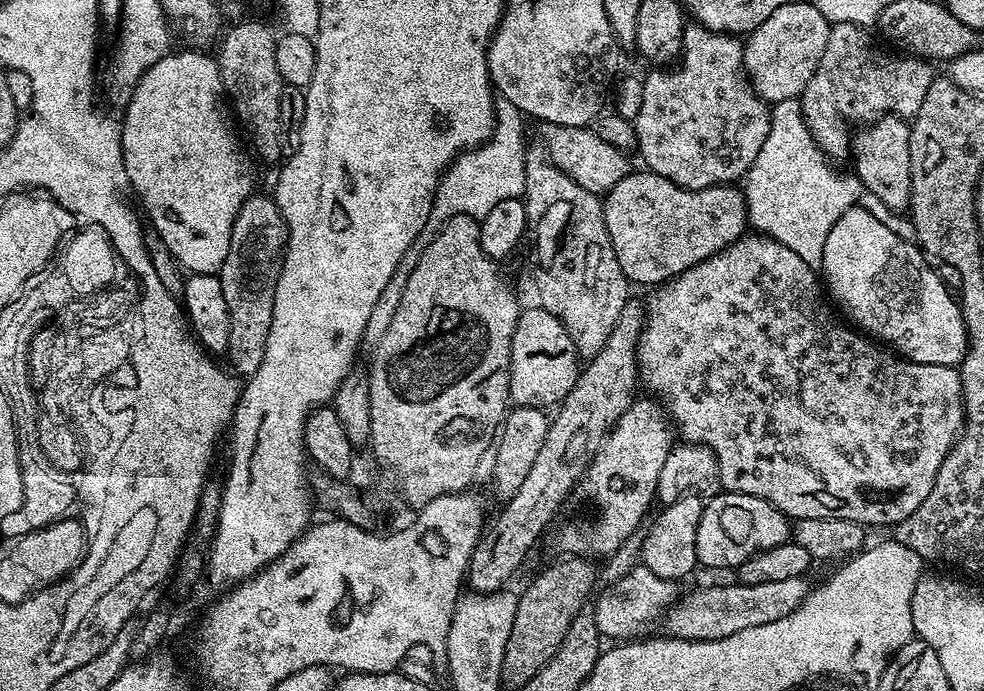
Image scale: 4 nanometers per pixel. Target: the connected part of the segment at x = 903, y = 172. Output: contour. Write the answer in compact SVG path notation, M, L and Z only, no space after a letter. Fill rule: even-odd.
M882 116L879 120L861 127L853 135L850 145L851 163L856 163L854 173L861 180L867 195L877 196L882 203L900 212L912 203L910 186L910 134L907 119L898 116Z

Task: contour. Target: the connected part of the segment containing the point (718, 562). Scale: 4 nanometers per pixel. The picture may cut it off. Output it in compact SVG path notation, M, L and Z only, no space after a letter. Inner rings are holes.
M721 491L705 503L702 522L698 522L696 559L708 568L739 569L742 562L762 550L782 546L790 540L790 520L770 502L750 494Z

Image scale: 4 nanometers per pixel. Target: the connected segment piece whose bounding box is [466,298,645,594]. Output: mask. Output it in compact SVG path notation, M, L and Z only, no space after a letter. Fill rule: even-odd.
M636 298L622 306L622 314L618 314L618 322L614 322L614 330L610 332L610 338L606 338L606 346L581 367L574 390L570 390L555 409L556 417L551 417L534 467L527 472L514 498L506 501L496 521L485 527L476 543L466 577L467 587L472 587L469 589L473 593L499 592L507 585L504 583L519 570L540 535L547 530L548 523L555 518L556 511L563 506L564 499L583 479L585 468L618 418L622 418L632 405L638 392L636 344L644 329L644 310L645 305L641 301L639 304Z

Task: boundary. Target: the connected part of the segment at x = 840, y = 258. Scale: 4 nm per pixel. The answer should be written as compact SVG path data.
M855 206L846 210L838 222L834 223L826 240L820 268L823 283L830 296L832 291L831 299L838 308L840 303L839 311L857 329L863 330L881 345L895 350L904 359L913 360L915 364L959 365L960 359L968 349L968 331L960 313L957 297L940 278L929 257L925 256L909 237L908 241L906 237L899 236L890 225L883 224L874 213L867 212L862 207Z

